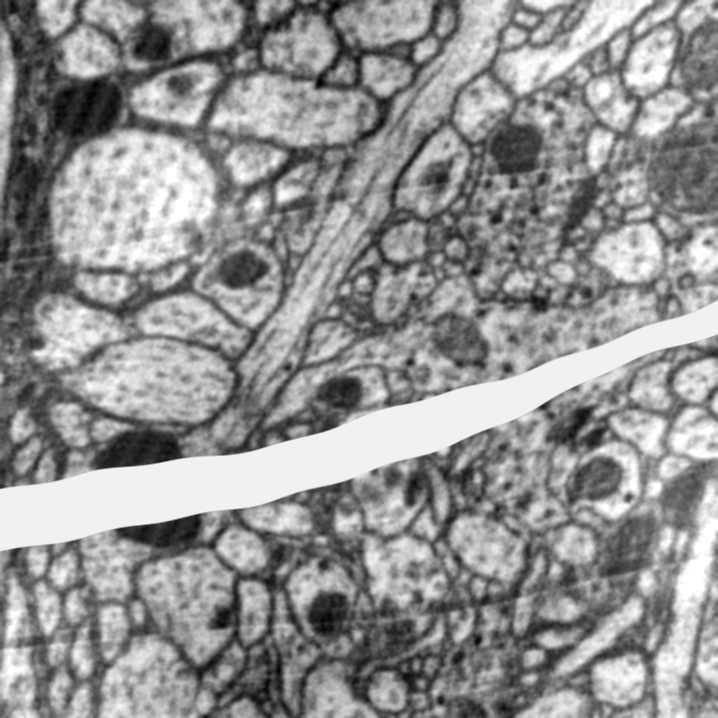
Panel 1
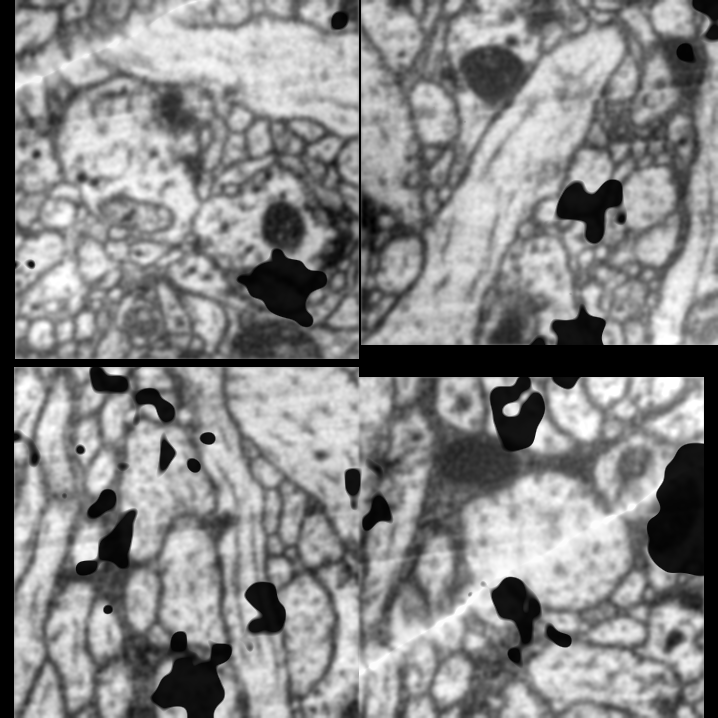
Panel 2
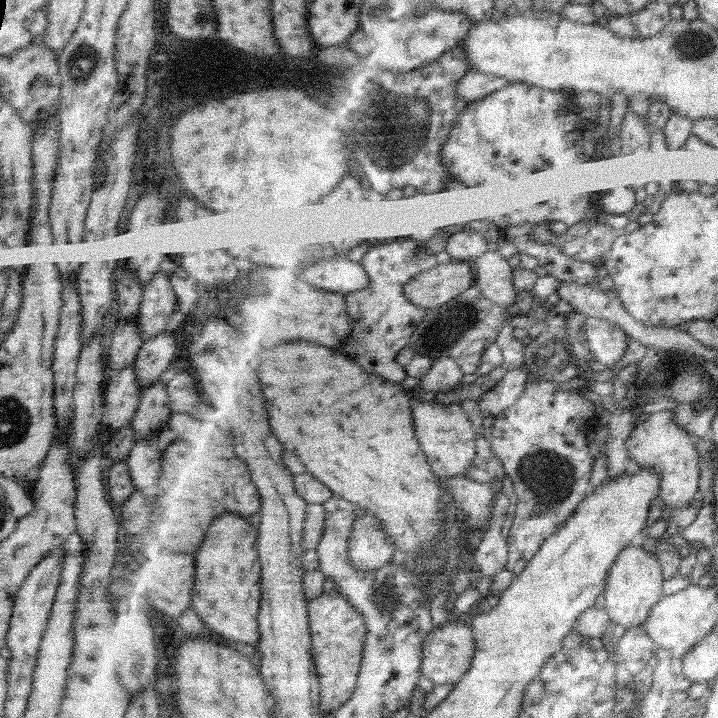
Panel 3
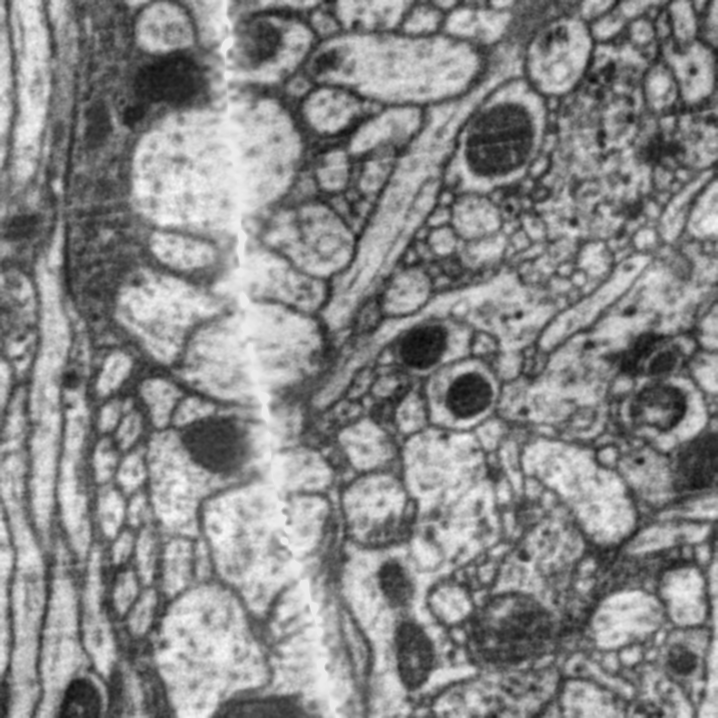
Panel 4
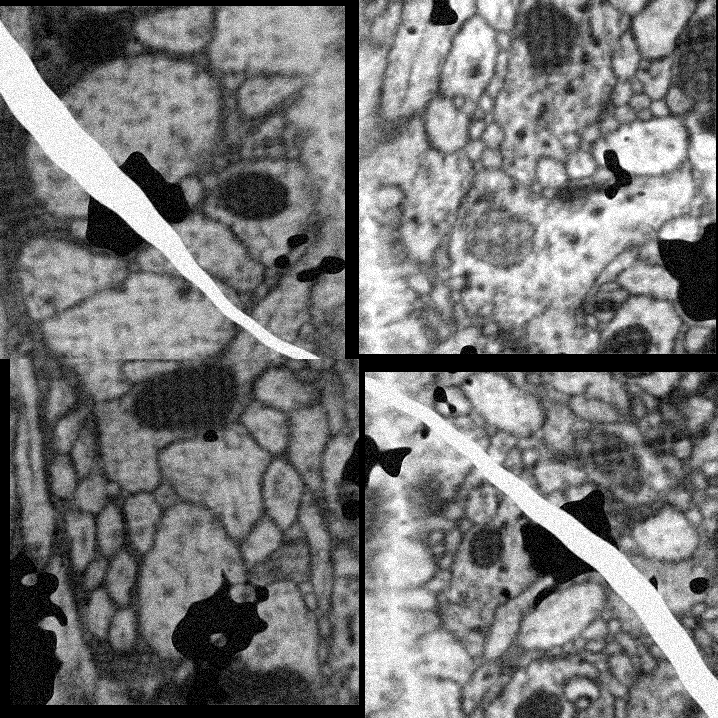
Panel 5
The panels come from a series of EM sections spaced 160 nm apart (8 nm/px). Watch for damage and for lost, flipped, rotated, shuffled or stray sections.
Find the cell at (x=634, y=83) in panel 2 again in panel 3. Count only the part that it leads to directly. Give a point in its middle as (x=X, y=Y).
(x=658, y=443)

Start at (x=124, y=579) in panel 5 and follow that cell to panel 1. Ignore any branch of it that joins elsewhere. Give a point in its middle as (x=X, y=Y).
(x=82, y=659)

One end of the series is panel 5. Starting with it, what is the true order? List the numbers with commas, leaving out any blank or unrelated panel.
5, 1, 4, 3, 2

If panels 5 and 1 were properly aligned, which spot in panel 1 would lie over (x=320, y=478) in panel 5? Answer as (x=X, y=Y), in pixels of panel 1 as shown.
(x=281, y=596)

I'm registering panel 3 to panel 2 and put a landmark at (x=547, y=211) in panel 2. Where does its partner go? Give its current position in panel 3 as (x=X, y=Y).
(x=600, y=623)

